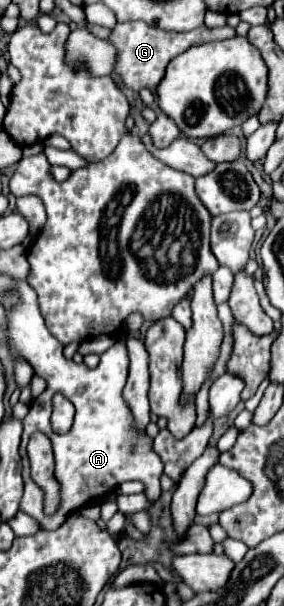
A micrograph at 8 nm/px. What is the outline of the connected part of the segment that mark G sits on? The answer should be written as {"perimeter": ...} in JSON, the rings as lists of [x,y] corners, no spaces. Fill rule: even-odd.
{"perimeter":[[[117,23],[111,29],[109,41],[117,49],[115,73],[119,75],[121,83],[135,93],[139,93],[141,89],[149,89],[157,97],[157,85],[163,79],[165,67],[173,57],[181,55],[191,45],[199,45],[199,43],[207,43],[207,41],[223,41],[223,39],[231,39],[231,37],[235,37],[235,29],[229,25],[217,27],[217,29],[201,27],[201,29],[193,29],[189,33],[167,33],[167,31],[149,27],[145,23]]]}

